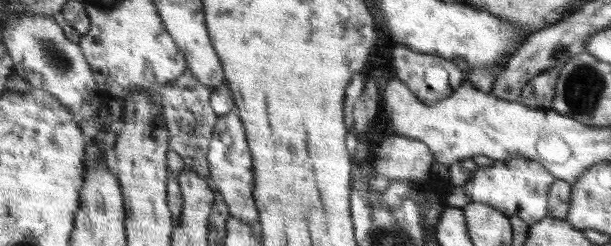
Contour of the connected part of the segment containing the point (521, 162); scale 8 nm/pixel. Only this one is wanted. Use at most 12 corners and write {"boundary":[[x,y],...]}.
{"boundary":[[523,156],[478,167],[472,201],[542,221],[555,176]]}

